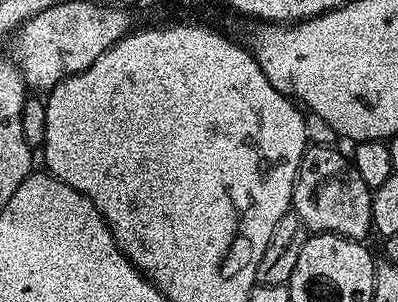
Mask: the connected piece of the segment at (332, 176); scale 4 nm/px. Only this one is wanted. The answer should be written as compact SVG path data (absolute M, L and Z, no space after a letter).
M333 146L306 147L293 187L291 208L303 218L310 233L334 232L336 236L345 236L349 240L364 241L365 235L373 232L373 193L367 182L359 178L359 170L355 170L352 159L337 150Z

